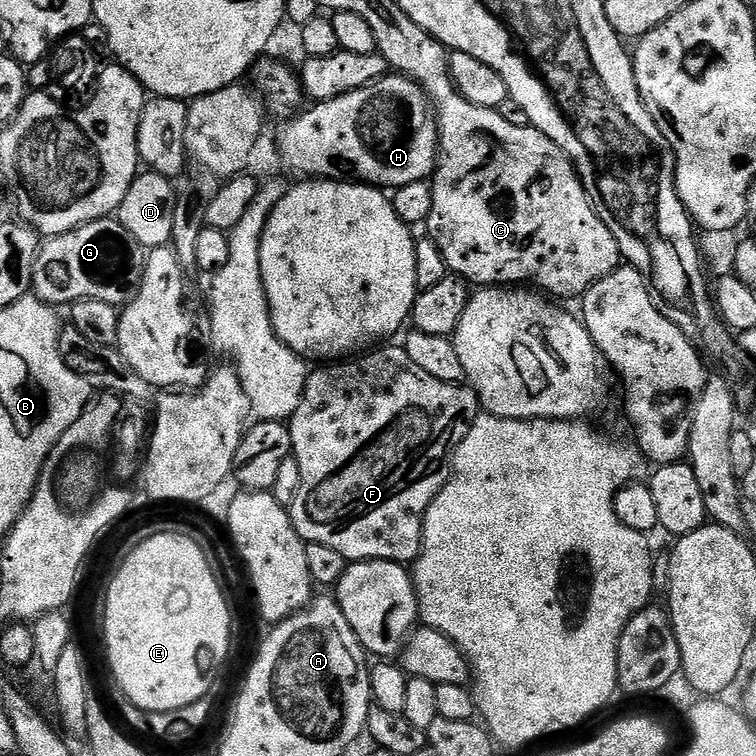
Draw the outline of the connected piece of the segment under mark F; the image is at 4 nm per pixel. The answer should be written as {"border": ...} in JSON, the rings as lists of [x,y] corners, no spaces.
{"border":[[[403,347],[379,348],[365,351],[343,362],[332,362],[327,366],[317,367],[320,368],[317,372],[316,369],[309,371],[308,381],[304,383],[304,393],[300,396],[300,404],[290,417],[291,455],[296,457],[298,474],[301,475],[298,494],[290,506],[290,515],[296,532],[305,542],[330,546],[330,550],[338,550],[338,554],[342,554],[345,561],[392,560],[395,564],[408,566],[420,553],[426,510],[432,505],[436,495],[444,489],[444,482],[450,475],[448,455],[453,451],[461,433],[476,419],[481,407],[476,392],[467,383],[441,382],[439,378],[426,374],[426,370],[421,370],[419,366],[414,366],[414,362],[410,362],[410,354],[406,354]]]}

